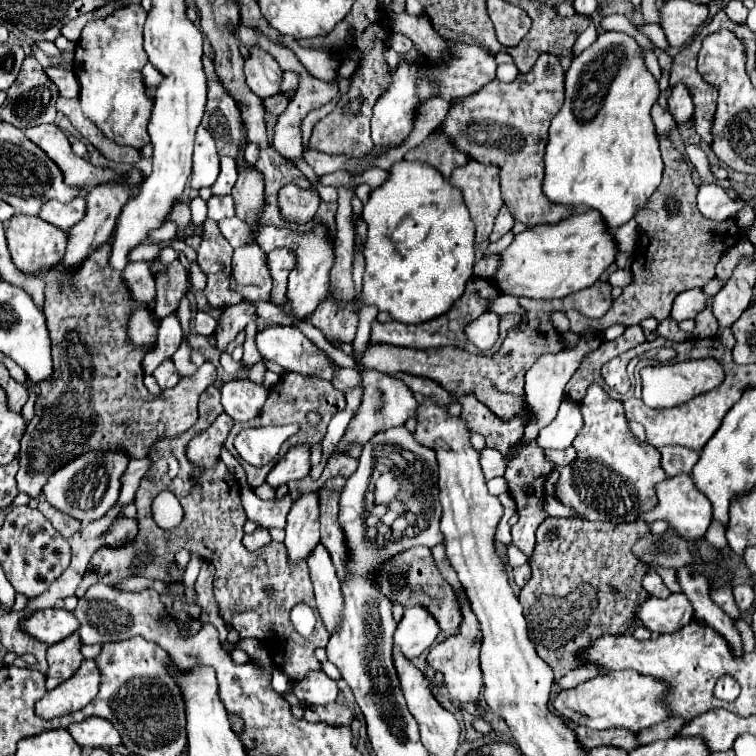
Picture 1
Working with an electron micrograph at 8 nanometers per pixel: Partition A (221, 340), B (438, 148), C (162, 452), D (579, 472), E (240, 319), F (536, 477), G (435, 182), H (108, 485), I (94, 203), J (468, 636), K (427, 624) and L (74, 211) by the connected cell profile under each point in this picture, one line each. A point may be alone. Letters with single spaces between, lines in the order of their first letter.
A E
B
C
D
F
G
H
I
J
K
L

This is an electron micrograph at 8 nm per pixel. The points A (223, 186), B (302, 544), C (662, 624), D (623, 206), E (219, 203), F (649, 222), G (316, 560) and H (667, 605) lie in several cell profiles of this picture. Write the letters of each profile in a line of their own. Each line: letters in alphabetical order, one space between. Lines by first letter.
A
B
C H
D
E
F
G

